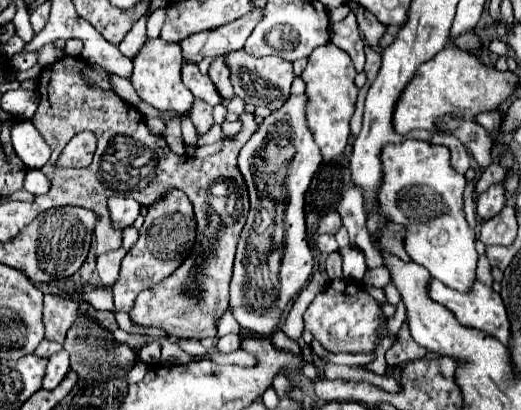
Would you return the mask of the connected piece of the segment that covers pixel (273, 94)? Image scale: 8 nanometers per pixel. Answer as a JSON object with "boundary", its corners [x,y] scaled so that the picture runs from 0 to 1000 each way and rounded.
{"boundary":[[[466,120],[459,124],[440,124],[432,134],[436,163],[440,163],[440,193],[451,217],[451,232],[463,237],[470,251],[482,251],[486,261],[516,261],[516,266],[536,266],[551,241],[555,241],[555,217],[562,198],[562,163],[559,149],[536,144],[536,139],[501,139],[486,144],[474,134]]]}

